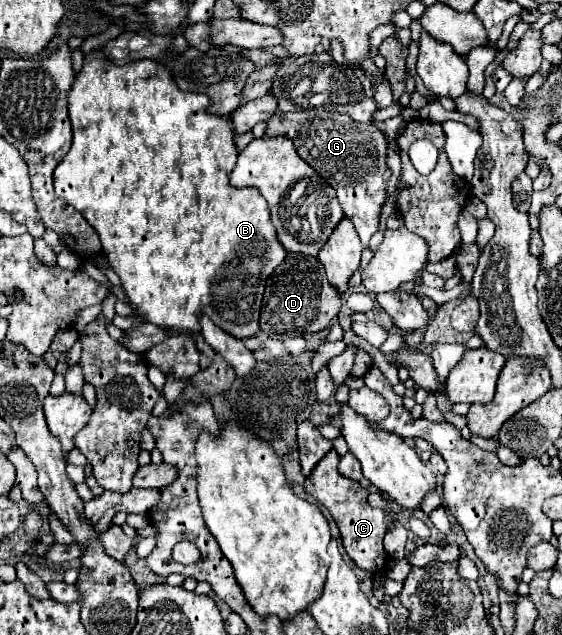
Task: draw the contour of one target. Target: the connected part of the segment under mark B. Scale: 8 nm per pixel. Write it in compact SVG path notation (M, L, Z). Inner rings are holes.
M92 52L84 58L84 66L80 74L76 76L72 90L68 94L68 112L72 120L72 132L74 132L74 142L70 152L62 158L62 162L54 170L54 188L60 198L64 198L68 204L72 204L92 228L98 230L100 242L102 242L102 252L108 258L110 268L118 274L124 294L130 300L130 306L134 308L134 316L142 318L144 322L156 324L164 330L170 332L188 332L196 334L200 332L200 316L208 316L220 330L226 334L232 334L238 340L252 338L258 332L258 316L260 316L260 304L262 304L262 294L264 294L264 282L272 274L272 270L284 260L286 250L280 246L276 238L276 230L272 228L270 222L270 212L268 206L262 198L262 194L256 188L232 188L228 174L236 166L238 150L234 146L234 134L232 134L232 124L226 116L216 116L206 112L208 98L204 94L190 94L182 92L176 82L172 80L172 74L168 74L168 68L164 64L152 62L152 60L138 60L126 66L114 66L104 58L102 52ZM242 252L246 254L258 254L258 262L232 262L240 260Z

